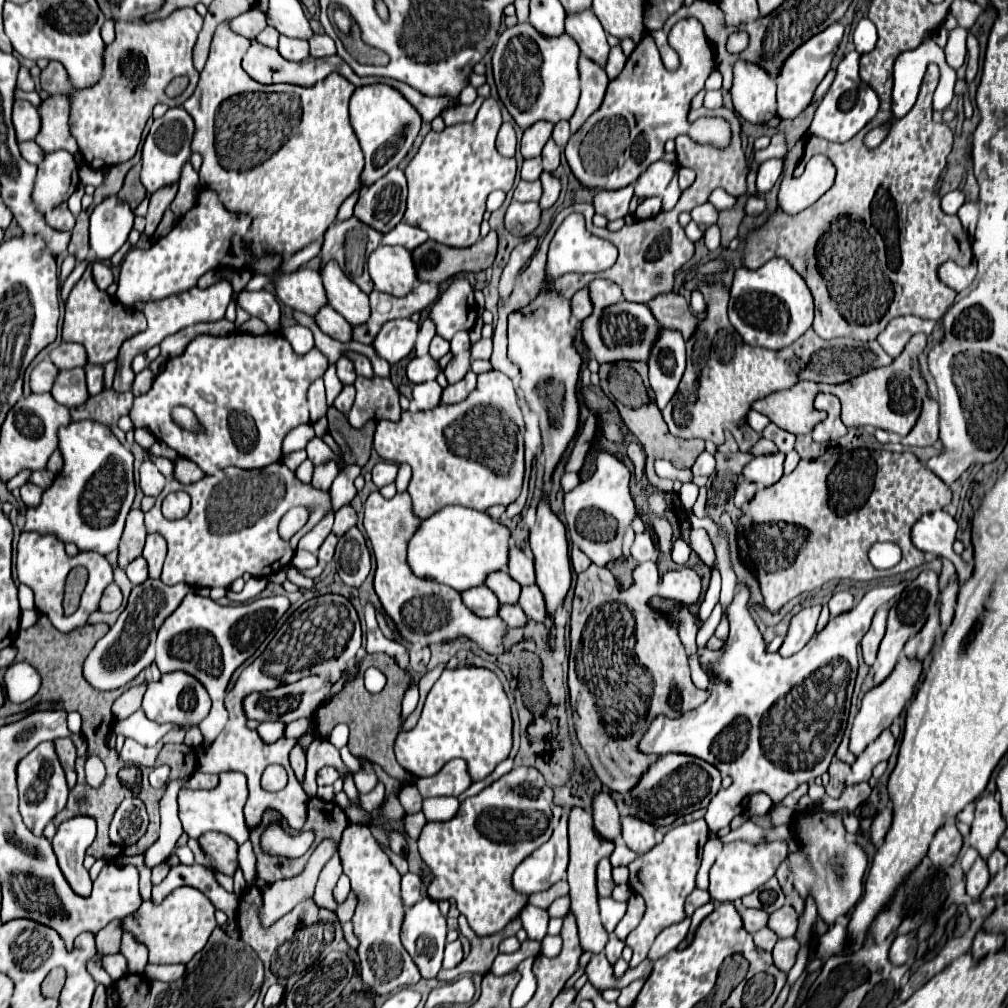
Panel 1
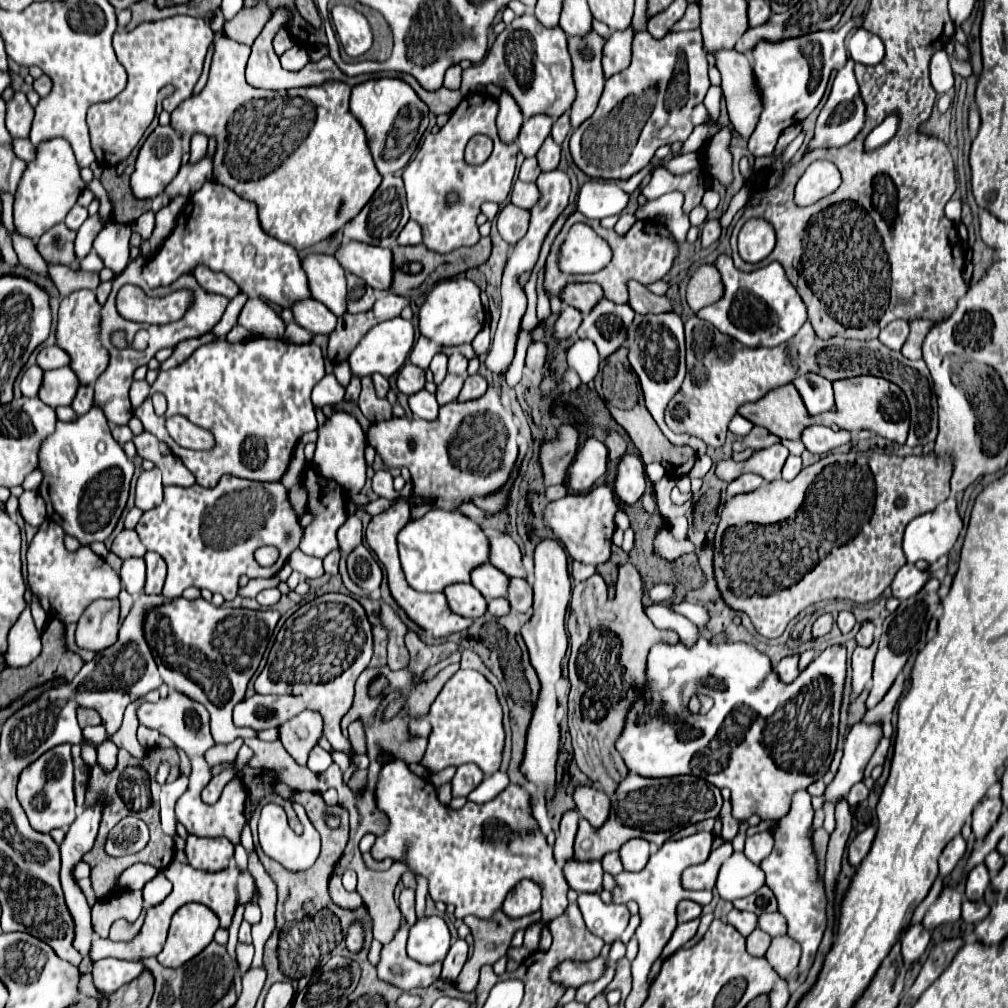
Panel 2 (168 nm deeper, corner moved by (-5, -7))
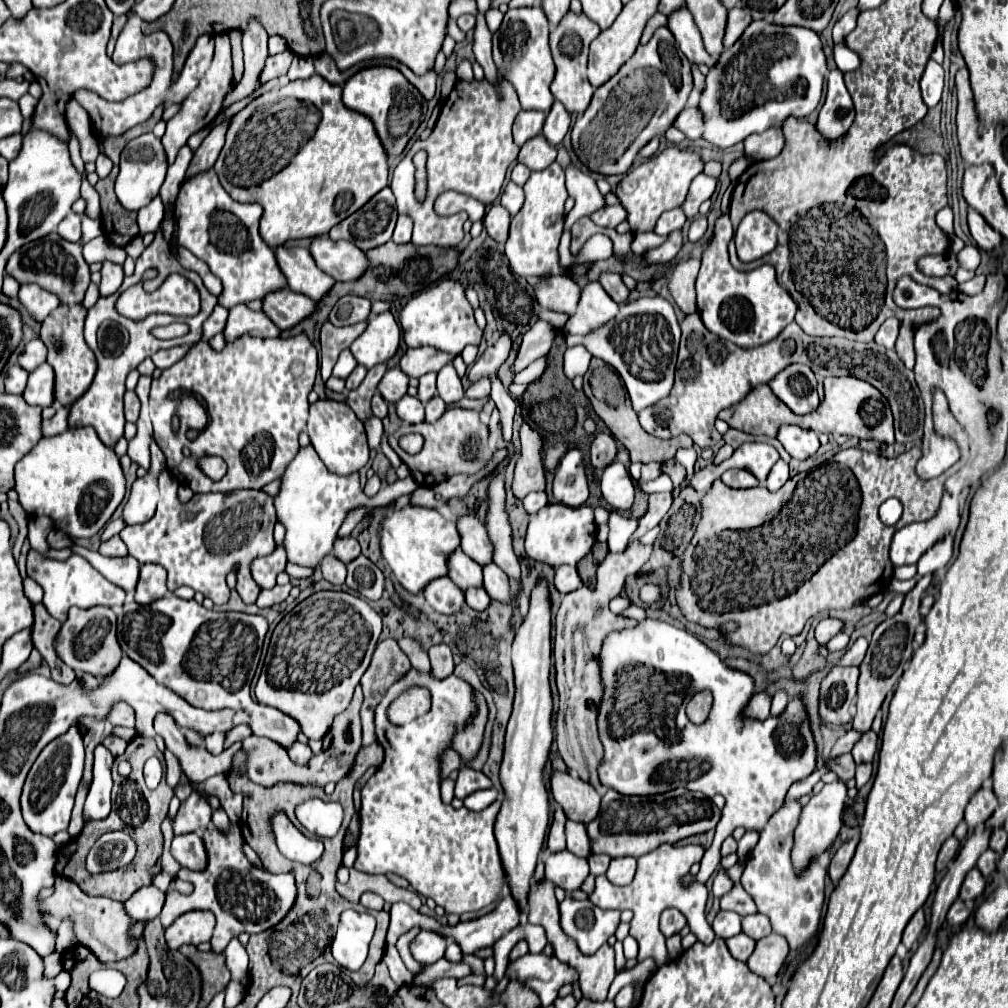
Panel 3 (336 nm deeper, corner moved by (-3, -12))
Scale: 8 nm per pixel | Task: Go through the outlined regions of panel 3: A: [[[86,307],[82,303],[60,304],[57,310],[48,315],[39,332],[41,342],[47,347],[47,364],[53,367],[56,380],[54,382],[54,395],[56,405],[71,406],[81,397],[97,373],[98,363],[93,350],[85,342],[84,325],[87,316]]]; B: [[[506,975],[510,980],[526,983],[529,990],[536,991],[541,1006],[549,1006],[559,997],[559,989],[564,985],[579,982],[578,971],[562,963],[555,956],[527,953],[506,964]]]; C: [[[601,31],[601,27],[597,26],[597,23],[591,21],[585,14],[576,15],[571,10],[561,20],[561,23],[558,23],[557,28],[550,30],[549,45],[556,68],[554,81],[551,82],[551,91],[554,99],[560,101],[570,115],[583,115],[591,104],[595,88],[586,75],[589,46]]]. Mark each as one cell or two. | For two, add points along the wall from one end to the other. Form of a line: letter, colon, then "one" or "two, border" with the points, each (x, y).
A: one
B: one
C: one

